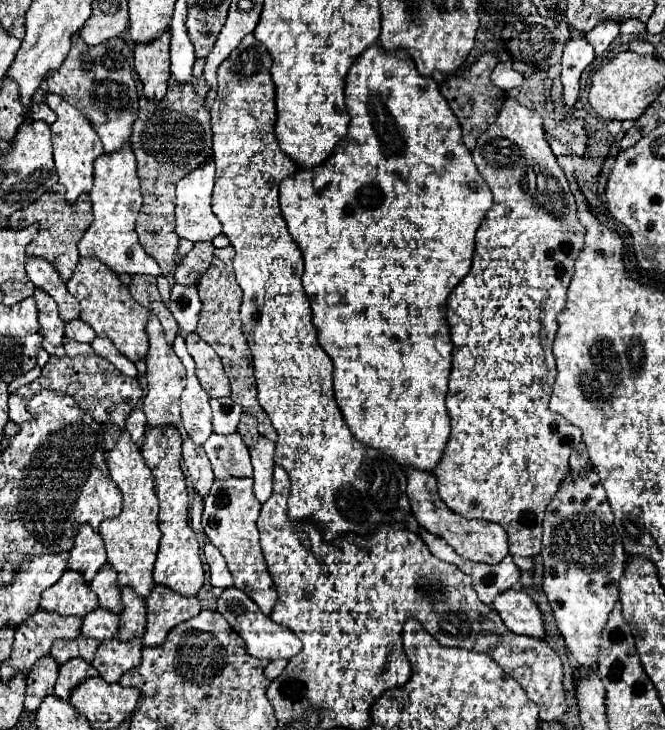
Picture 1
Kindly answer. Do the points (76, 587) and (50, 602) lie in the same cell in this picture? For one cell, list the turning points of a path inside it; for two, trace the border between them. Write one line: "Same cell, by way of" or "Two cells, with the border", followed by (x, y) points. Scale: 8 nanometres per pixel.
Same cell, by way of (71, 593), (56, 589)

